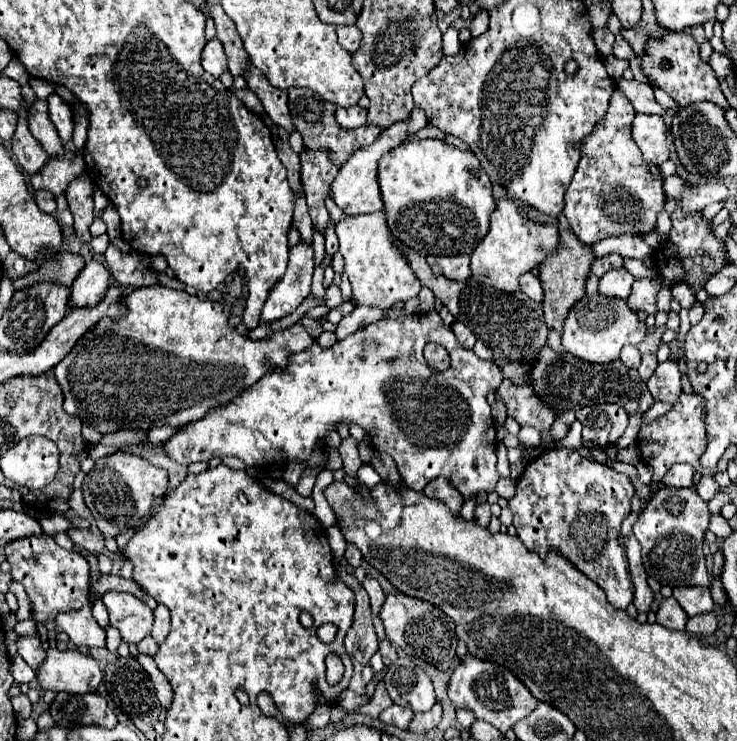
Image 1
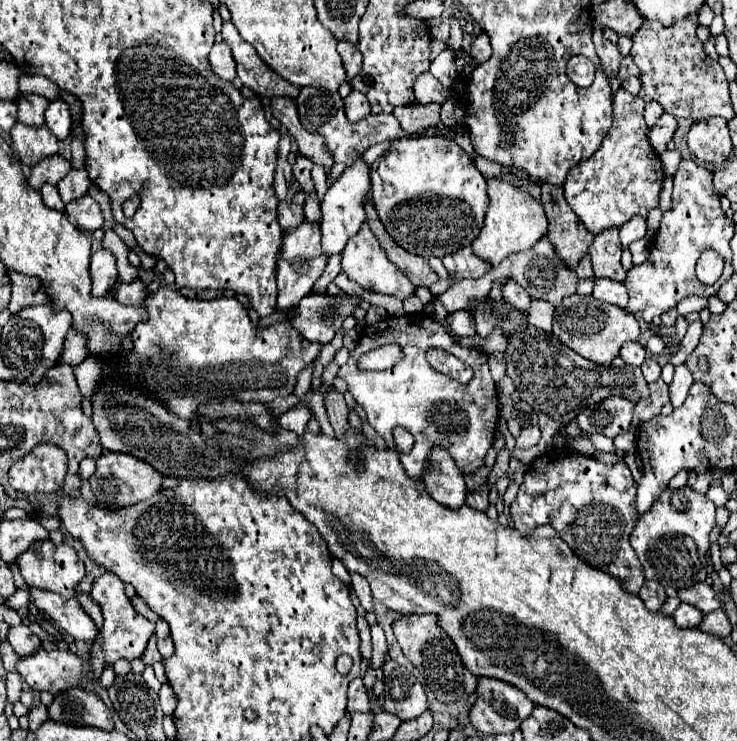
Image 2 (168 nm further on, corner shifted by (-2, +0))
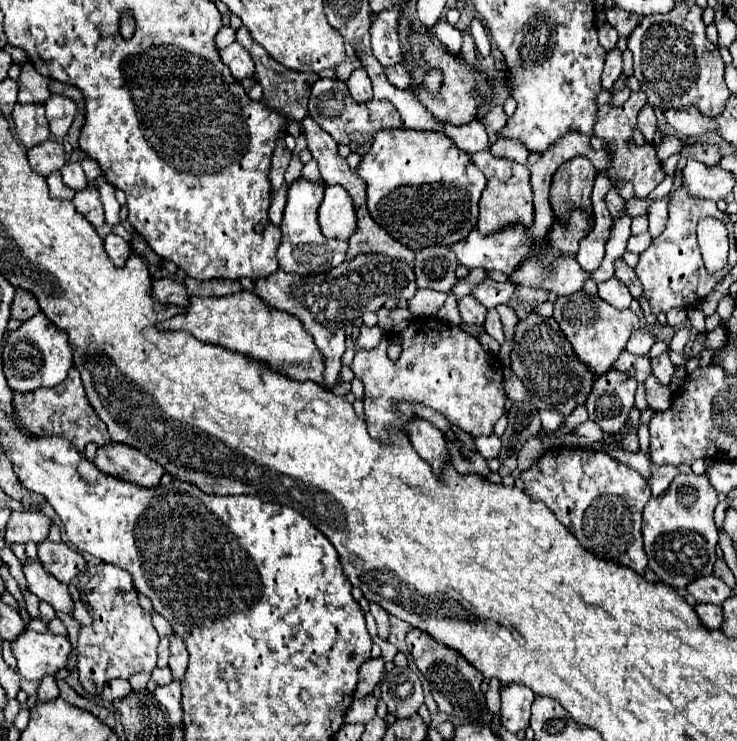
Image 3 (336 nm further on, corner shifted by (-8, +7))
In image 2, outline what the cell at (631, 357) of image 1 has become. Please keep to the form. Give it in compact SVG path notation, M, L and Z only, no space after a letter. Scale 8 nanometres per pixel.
M626 343L620 351L620 357L624 359L624 363L628 365L642 365L644 357L646 357L646 351L640 343Z

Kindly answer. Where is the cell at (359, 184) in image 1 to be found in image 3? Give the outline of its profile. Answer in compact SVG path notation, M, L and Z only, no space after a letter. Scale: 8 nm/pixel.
M326 186L324 200L318 208L318 224L326 238L348 240L350 232L354 232L354 204L350 204L350 194L342 186Z

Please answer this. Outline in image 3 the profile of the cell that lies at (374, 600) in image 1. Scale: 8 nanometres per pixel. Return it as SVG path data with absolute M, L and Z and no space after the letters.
M370 658L368 662L364 662L358 668L358 688L354 698L364 700L366 696L370 696L374 686L380 682L382 674L384 674L384 658Z

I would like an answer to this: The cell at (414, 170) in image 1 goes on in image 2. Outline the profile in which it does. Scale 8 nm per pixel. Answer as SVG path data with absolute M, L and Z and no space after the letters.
M402 137L372 163L372 199L388 235L406 251L422 257L444 257L474 243L484 227L484 215L490 205L486 177L476 169L470 155L446 137Z

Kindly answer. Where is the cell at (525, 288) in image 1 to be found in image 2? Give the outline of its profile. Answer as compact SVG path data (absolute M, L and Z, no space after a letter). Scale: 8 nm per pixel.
M508 281L504 285L504 295L502 295L510 305L514 307L522 307L522 309L528 309L530 307L530 301L532 297L524 291L524 287L520 287L516 281Z

